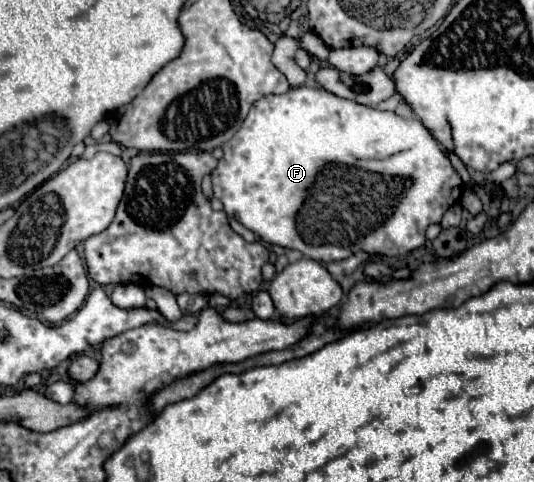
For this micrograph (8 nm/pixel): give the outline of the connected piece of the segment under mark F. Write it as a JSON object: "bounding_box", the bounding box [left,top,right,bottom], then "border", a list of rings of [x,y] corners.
{"bounding_box":[211,88,463,262],"border":[[[293,88],[281,96],[263,96],[259,98],[243,126],[235,132],[235,136],[223,144],[223,158],[217,162],[217,168],[211,174],[213,178],[213,194],[215,198],[219,198],[223,202],[223,210],[233,216],[245,226],[249,228],[255,236],[261,238],[261,242],[267,244],[277,244],[283,248],[291,248],[291,250],[299,250],[305,258],[317,260],[317,262],[339,262],[349,258],[351,254],[365,250],[365,252],[373,252],[373,254],[383,254],[383,256],[401,256],[405,252],[411,252],[415,248],[421,248],[425,242],[425,230],[429,224],[437,224],[441,222],[443,214],[447,208],[451,208],[453,204],[457,204],[459,200],[459,190],[463,186],[459,174],[453,170],[447,154],[441,150],[441,146],[437,144],[437,140],[431,136],[431,132],[421,124],[419,118],[405,118],[399,116],[395,112],[383,112],[371,106],[363,106],[345,98],[339,98],[323,88]]]}

